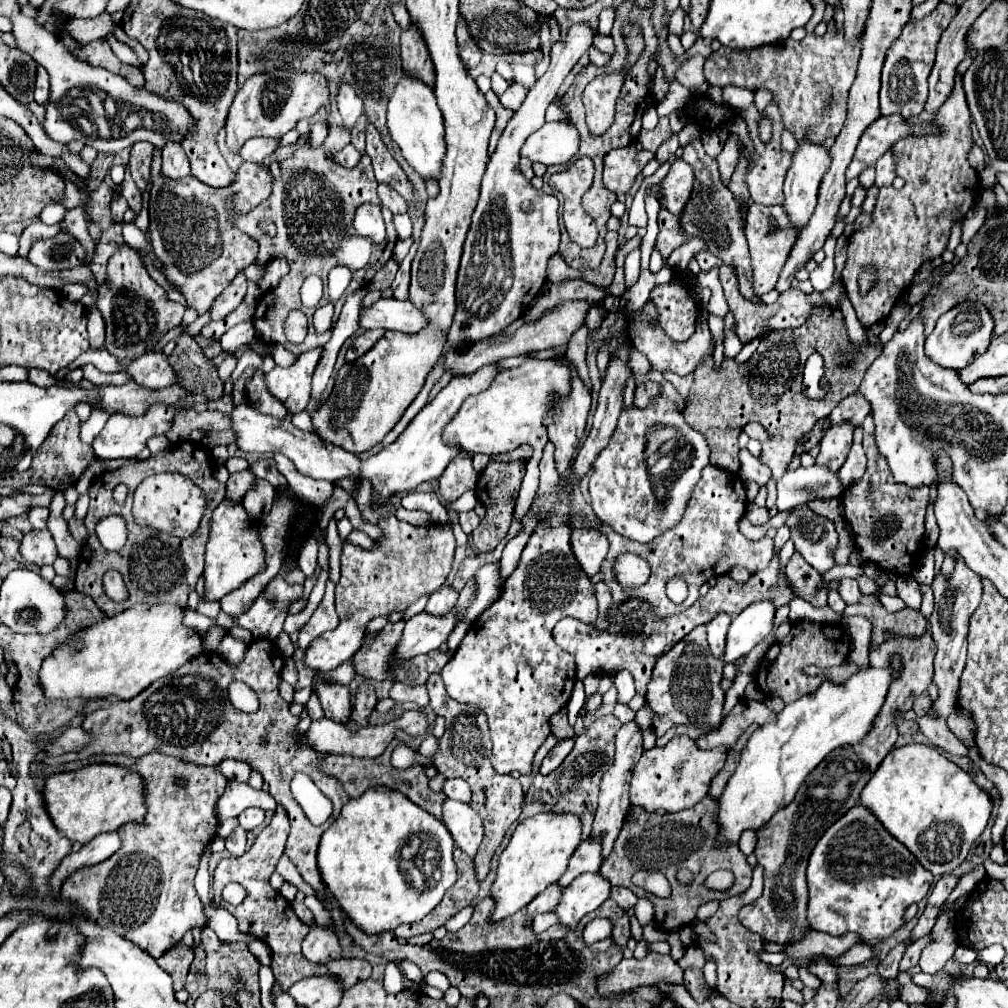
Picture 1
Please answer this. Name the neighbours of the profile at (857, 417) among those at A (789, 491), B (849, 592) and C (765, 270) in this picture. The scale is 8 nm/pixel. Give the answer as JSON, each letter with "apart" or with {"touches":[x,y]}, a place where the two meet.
{"A":"apart","B":"apart","C":"apart"}

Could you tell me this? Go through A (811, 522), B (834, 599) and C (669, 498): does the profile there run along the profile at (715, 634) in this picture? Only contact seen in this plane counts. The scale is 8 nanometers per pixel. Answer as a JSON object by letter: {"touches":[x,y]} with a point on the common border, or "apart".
{"A":"apart","B":"apart","C":"apart"}

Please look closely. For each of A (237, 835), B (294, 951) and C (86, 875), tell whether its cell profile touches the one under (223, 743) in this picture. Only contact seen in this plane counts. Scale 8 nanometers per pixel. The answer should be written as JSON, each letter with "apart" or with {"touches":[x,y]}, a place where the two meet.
{"A":"apart","B":{"touches":[289,826]},"C":{"touches":[177,758]}}

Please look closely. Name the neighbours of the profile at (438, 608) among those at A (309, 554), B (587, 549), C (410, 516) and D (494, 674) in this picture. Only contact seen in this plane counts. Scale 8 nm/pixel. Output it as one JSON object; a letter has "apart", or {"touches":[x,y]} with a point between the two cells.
{"A":"apart","B":"apart","C":"apart","D":"apart"}

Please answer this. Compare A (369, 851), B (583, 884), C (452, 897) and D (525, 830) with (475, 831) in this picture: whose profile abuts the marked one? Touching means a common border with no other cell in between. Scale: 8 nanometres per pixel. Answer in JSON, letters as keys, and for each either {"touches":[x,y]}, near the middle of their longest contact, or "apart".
{"A":{"touches":[448,831]},"B":"apart","C":{"touches":[463,851]},"D":"apart"}

